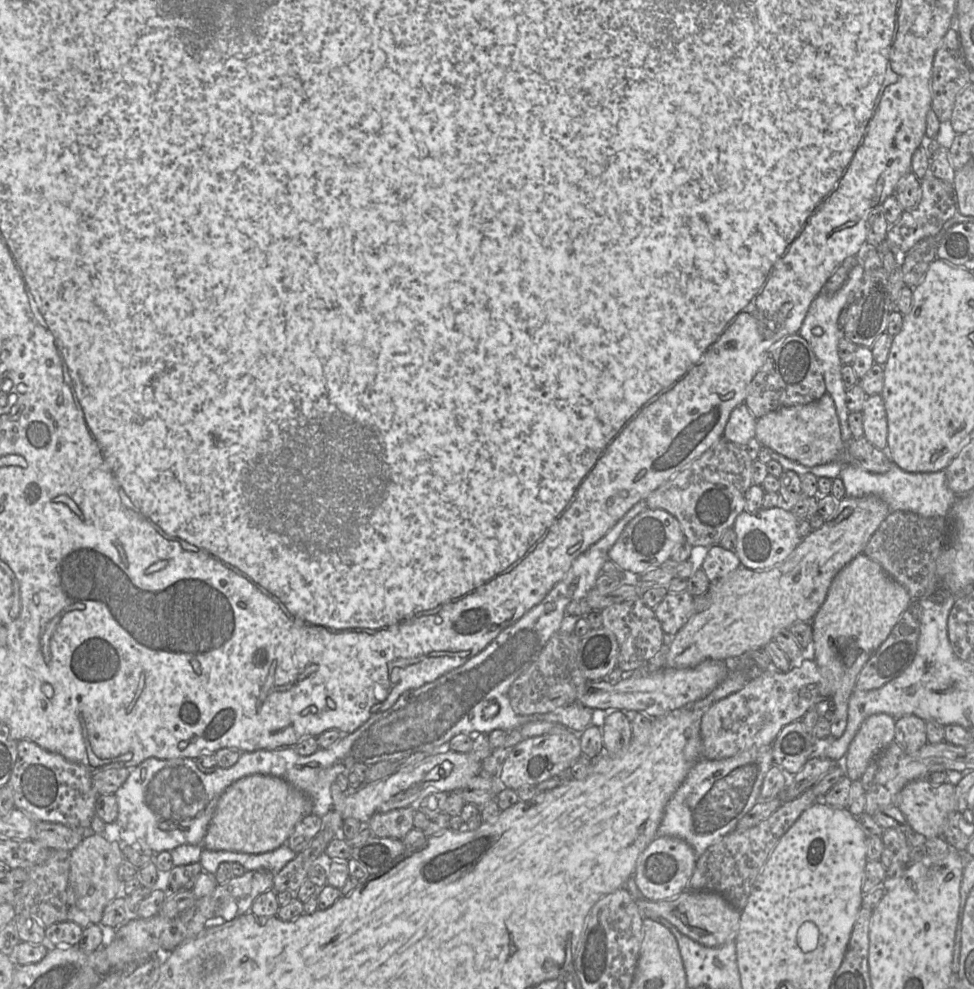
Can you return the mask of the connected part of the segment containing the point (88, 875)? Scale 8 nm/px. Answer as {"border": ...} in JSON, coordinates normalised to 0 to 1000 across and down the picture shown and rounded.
{"border":[[[103,843],[87,845],[83,852],[72,860],[72,882],[69,897],[70,931],[84,938],[104,932],[107,918],[125,905],[126,891],[121,884],[127,867],[121,851],[112,851]]]}

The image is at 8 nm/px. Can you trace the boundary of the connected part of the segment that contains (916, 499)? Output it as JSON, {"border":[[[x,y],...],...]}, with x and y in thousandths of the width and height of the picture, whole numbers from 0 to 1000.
{"border":[[[871,467],[860,481],[868,492],[868,502],[883,504],[896,501],[907,506],[914,518],[930,517],[937,518],[947,523],[970,522],[984,502],[978,498],[972,490],[970,476],[962,477],[930,477],[920,470],[908,479],[899,479]]]}

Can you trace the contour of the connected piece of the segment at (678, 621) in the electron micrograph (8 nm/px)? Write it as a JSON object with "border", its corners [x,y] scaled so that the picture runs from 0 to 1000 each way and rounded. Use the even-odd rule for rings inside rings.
{"border":[[[704,597],[686,600],[671,615],[671,619],[681,639],[692,643],[715,620],[713,603]]]}

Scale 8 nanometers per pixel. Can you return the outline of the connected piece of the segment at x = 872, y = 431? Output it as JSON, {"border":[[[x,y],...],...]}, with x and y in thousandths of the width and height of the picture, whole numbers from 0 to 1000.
{"border":[[[903,398],[891,400],[886,415],[887,443],[905,455],[911,455],[912,429],[907,403]]]}

